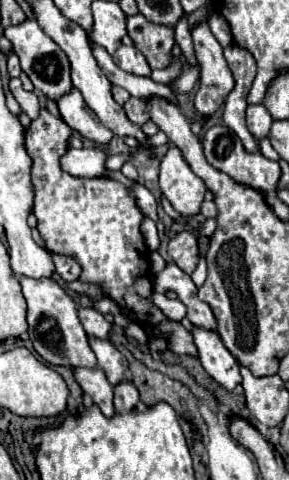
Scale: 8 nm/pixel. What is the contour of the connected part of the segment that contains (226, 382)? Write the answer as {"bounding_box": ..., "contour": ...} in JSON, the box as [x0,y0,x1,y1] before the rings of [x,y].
{"bounding_box":[193,328,241,390],"contour":[[[195,328],[193,338],[199,348],[199,360],[203,368],[219,386],[223,386],[225,390],[233,390],[237,384],[241,384],[239,364],[215,332]]]}

